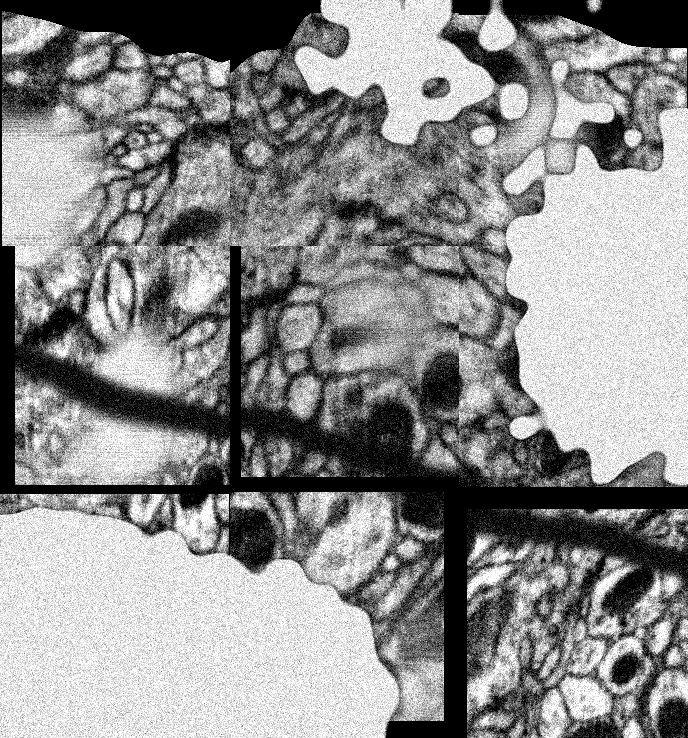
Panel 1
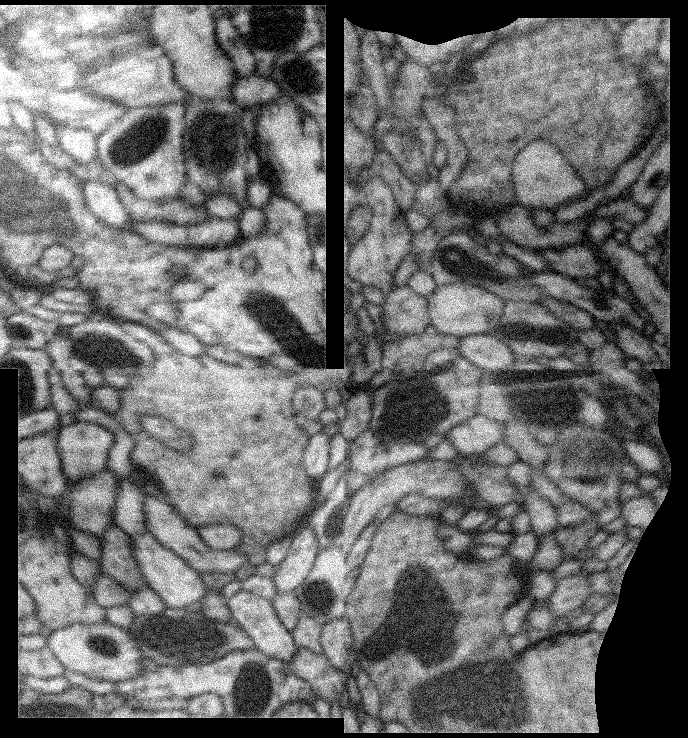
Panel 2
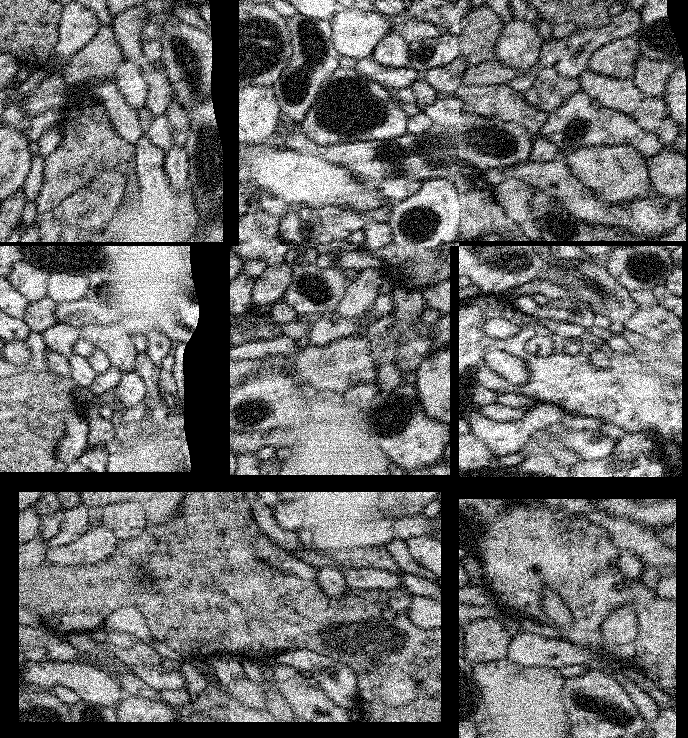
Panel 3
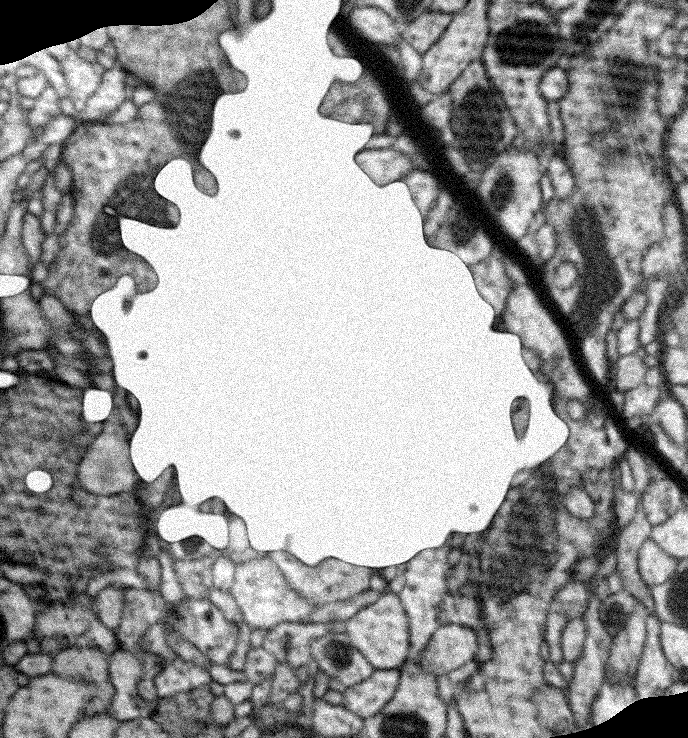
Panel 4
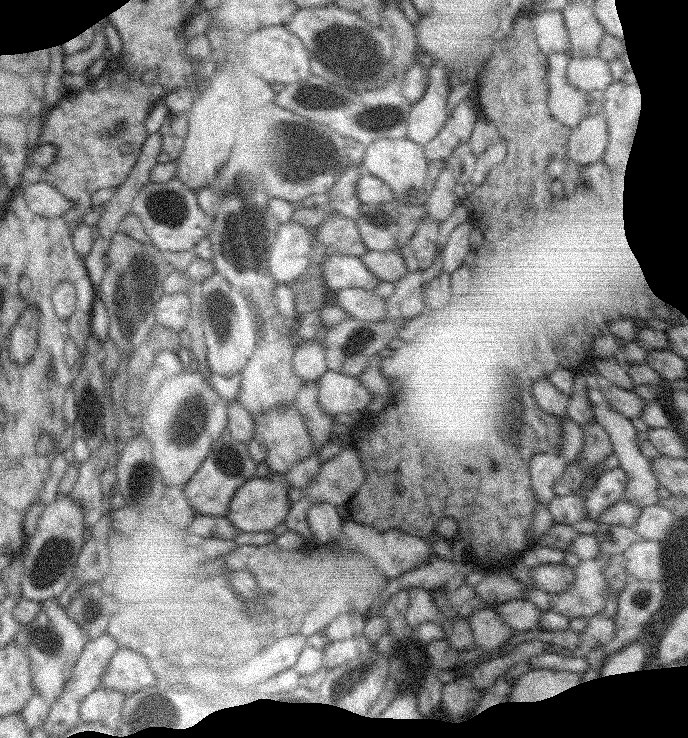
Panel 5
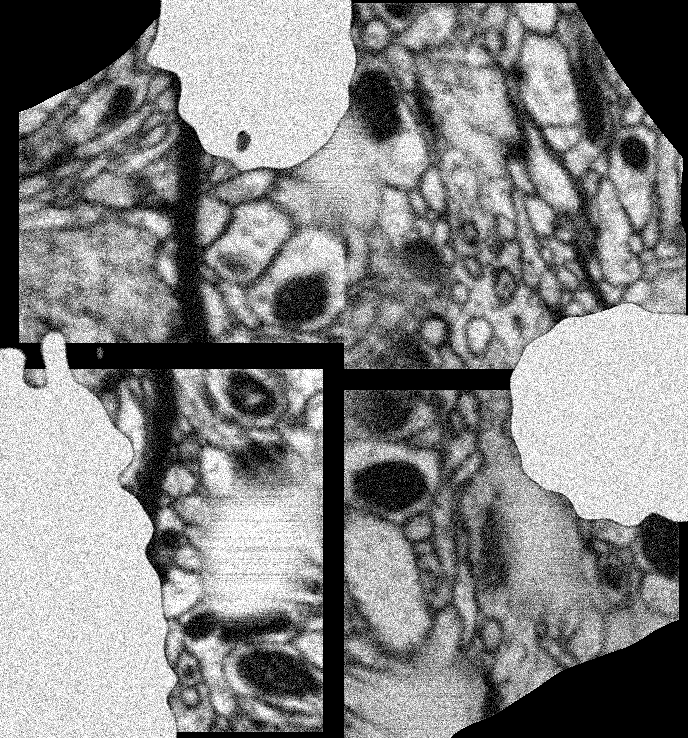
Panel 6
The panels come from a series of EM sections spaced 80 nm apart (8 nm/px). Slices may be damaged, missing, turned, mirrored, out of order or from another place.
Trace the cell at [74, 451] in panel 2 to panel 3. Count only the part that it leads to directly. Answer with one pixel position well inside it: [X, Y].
[2, 158]

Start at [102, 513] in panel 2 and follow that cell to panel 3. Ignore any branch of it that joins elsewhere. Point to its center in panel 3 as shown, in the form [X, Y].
[9, 218]

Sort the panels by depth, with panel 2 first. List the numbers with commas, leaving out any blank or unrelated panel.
2, 4, 1, 6, 5, 3

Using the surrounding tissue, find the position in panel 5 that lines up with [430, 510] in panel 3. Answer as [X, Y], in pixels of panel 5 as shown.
[657, 489]

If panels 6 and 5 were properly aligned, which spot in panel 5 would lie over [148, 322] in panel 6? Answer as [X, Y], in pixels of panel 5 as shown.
[401, 427]

